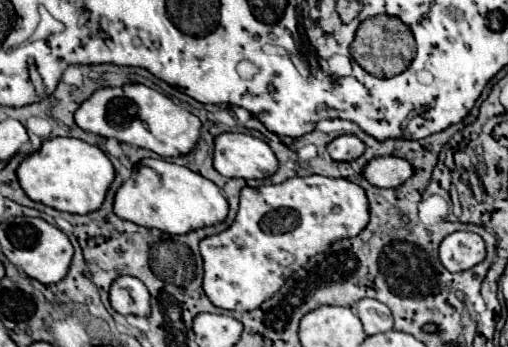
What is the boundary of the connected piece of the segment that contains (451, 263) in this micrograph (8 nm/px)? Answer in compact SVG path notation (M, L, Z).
M458 231L458 233L448 235L440 243L440 261L452 273L472 269L484 257L486 257L484 239L480 235L476 235L476 233Z

